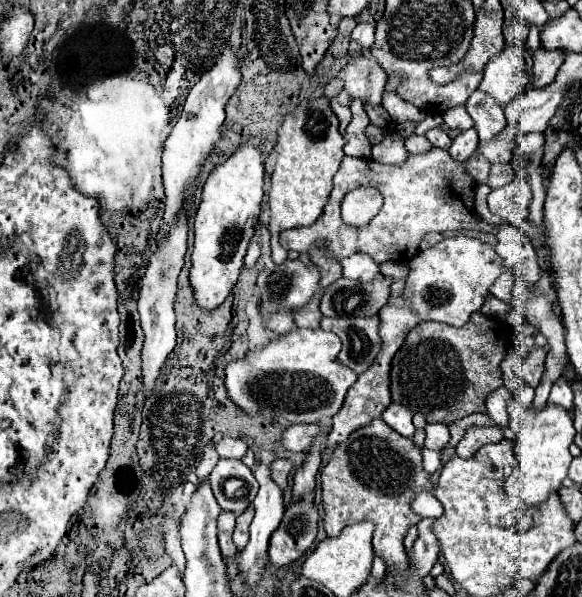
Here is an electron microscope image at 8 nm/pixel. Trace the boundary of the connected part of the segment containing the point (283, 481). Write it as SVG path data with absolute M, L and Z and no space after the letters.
M280 458L280 460L272 462L272 478L276 480L276 484L282 490L288 486L288 476L290 476L292 468L294 468L294 464L290 460L286 460L286 458Z

